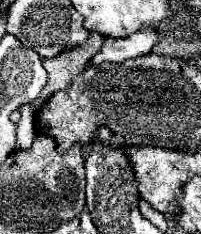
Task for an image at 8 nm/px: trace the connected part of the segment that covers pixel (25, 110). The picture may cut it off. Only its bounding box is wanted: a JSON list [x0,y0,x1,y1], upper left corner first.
[16,104,34,150]

